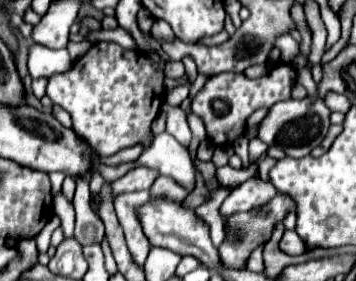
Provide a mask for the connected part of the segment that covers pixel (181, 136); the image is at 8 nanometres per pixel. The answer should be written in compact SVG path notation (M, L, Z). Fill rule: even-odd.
M164 104L162 110L168 114L166 132L170 136L174 136L182 146L188 148L188 144L190 144L190 128L188 128L188 122L186 122L186 112L182 108L172 108L168 104Z

